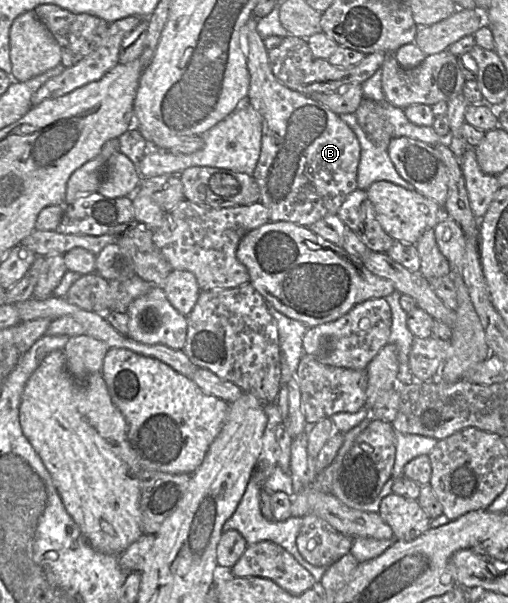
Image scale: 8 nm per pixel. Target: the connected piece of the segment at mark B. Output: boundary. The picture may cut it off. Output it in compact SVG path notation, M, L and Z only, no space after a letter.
M251 16L241 29L250 76L247 100L262 123L261 151L252 177L259 187L260 202L267 208L270 221L288 221L309 227L325 216L336 214L348 195L358 189L360 144L339 115L319 101L287 88L276 79L270 68L268 51L256 26L257 19Z

